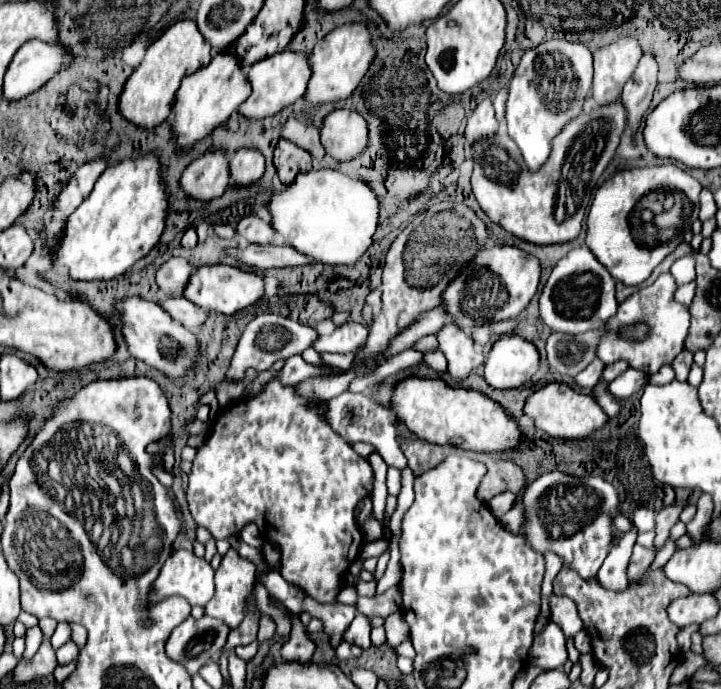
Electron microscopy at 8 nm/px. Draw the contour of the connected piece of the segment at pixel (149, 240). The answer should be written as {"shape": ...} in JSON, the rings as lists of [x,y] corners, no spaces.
{"shape":[[[153,158],[109,166],[83,204],[67,218],[53,252],[53,264],[67,266],[73,280],[89,282],[121,276],[159,242],[165,216],[167,200],[161,186],[161,170],[157,172]]]}

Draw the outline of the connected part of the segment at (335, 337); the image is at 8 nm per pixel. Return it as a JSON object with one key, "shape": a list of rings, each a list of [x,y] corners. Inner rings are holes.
{"shape":[[[345,322],[331,336],[317,338],[313,348],[317,352],[349,354],[349,352],[359,350],[365,344],[365,338],[367,338],[367,326],[357,324],[357,322]]]}

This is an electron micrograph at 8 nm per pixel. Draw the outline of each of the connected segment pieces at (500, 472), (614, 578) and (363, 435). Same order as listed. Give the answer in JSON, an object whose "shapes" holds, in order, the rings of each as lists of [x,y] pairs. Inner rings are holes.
{"shapes":[[[[469,452],[467,456],[473,460],[479,460],[487,466],[487,472],[477,490],[477,498],[481,498],[483,502],[489,502],[493,496],[507,492],[507,490],[513,494],[519,494],[523,490],[523,486],[525,486],[523,472],[513,462],[489,458],[489,454],[477,454],[477,452]]],[[[637,528],[623,534],[623,538],[619,538],[611,546],[609,556],[605,558],[603,566],[597,572],[599,584],[603,588],[613,590],[613,592],[627,590],[627,586],[629,586],[629,582],[627,582],[627,564],[629,564],[633,546],[635,546],[635,538],[637,538]]],[[[353,392],[335,396],[333,400],[329,400],[329,414],[327,414],[329,424],[347,442],[367,442],[367,444],[377,448],[377,452],[383,456],[383,460],[389,466],[395,466],[395,468],[403,470],[405,464],[407,464],[407,458],[403,456],[403,452],[401,452],[401,448],[397,444],[397,436],[395,436],[395,426],[393,426],[389,404],[371,404],[373,400],[375,398],[369,398],[365,394],[353,394]]]]}

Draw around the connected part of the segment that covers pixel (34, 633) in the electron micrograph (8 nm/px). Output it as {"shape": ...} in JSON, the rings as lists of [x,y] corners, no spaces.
{"shape":[[[38,625],[29,628],[25,635],[25,651],[23,657],[28,660],[32,659],[39,649],[42,640],[43,633]]]}

